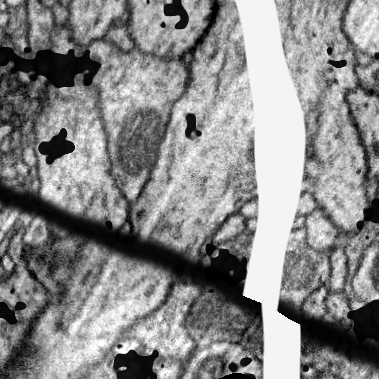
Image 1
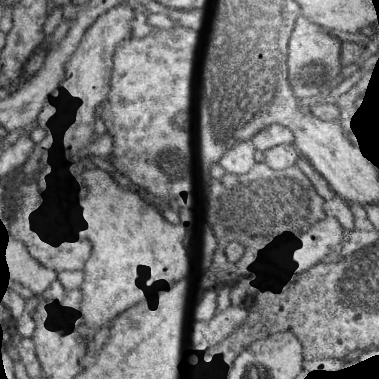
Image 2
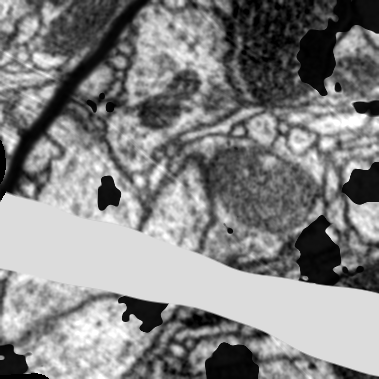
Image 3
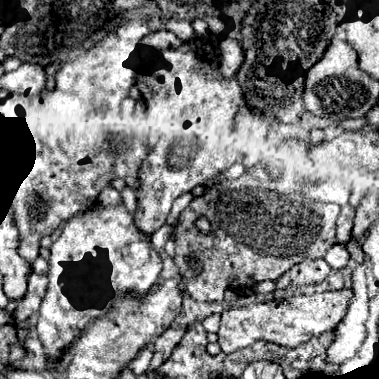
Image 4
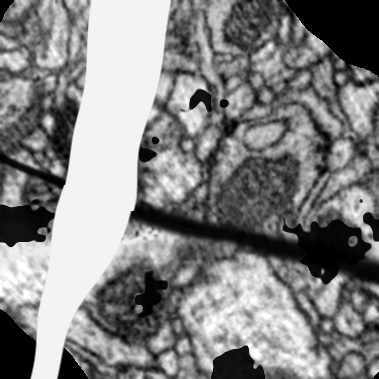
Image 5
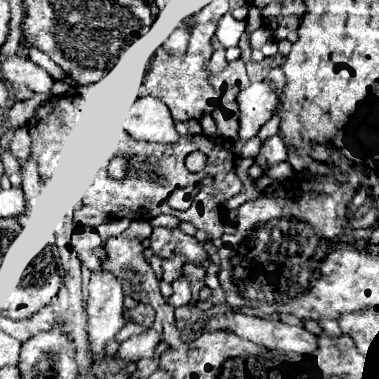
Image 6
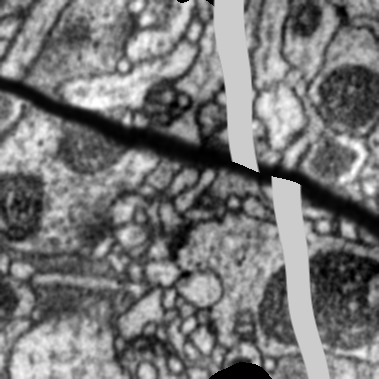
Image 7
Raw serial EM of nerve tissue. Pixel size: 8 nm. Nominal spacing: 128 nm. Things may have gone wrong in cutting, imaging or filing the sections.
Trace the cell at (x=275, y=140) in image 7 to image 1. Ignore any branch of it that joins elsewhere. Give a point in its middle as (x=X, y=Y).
(x=321, y=235)

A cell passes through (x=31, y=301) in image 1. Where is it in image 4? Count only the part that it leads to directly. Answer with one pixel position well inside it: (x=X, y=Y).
(x=0, y=235)

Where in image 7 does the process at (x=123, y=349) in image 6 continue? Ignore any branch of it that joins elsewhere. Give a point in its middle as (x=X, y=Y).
(x=101, y=93)

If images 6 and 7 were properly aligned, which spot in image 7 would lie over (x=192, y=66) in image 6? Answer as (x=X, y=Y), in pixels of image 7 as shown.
(x=223, y=299)

